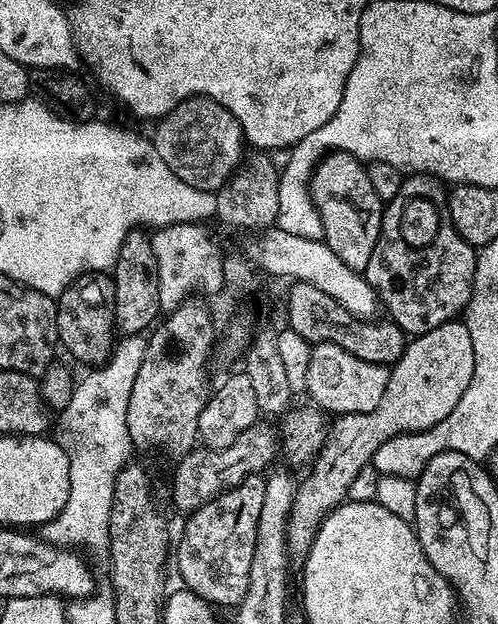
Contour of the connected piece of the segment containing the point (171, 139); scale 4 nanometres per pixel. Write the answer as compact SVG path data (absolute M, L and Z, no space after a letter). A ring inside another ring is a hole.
M193 95L175 105L171 113L156 120L154 127L157 128L151 134L151 142L159 157L163 157L167 169L171 169L175 177L196 191L220 191L243 158L243 136L239 121L227 108L219 105L219 101L208 99L205 95Z

